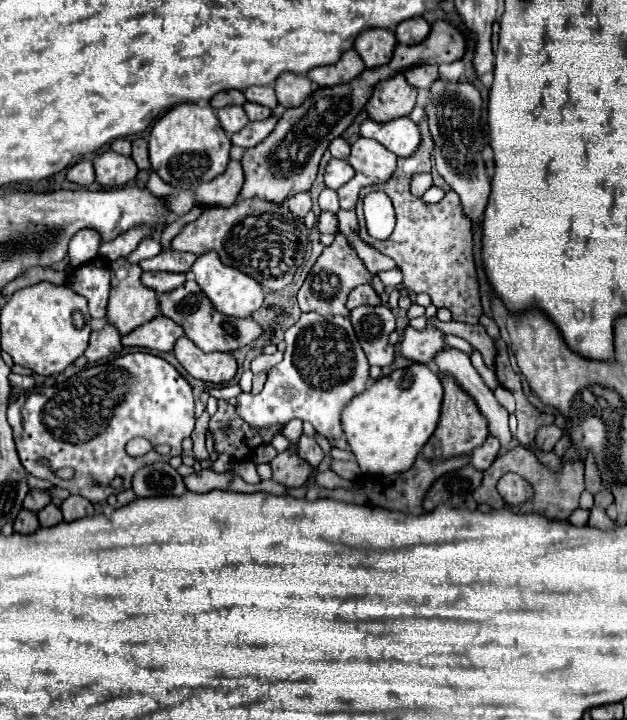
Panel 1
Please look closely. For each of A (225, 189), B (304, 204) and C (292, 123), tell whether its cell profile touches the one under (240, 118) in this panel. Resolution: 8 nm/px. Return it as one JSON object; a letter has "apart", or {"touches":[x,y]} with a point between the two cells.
{"A":"apart","B":"apart","C":"apart"}

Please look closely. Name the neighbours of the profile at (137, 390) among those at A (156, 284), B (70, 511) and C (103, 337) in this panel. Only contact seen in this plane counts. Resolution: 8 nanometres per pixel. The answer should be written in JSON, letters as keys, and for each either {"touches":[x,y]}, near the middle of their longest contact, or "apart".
{"A":"apart","B":{"touches":[83,497]},"C":{"touches":[100,361]}}

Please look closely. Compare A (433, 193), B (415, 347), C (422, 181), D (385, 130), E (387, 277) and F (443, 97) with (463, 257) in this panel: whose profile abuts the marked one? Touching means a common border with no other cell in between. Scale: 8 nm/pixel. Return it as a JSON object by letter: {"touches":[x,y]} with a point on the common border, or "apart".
{"A":{"touches":[432,203]},"B":{"touches":[437,327]},"C":{"touches":[410,182]},"D":{"touches":[418,144]},"E":{"touches":[402,275]},"F":{"touches":[461,207]}}

